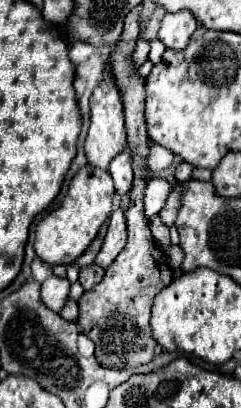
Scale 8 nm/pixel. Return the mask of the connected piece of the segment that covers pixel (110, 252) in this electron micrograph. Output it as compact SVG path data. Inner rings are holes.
M118 208L110 216L108 234L96 256L96 264L102 268L108 268L114 262L114 258L122 252L124 244L126 244L126 220L124 220L124 212Z

